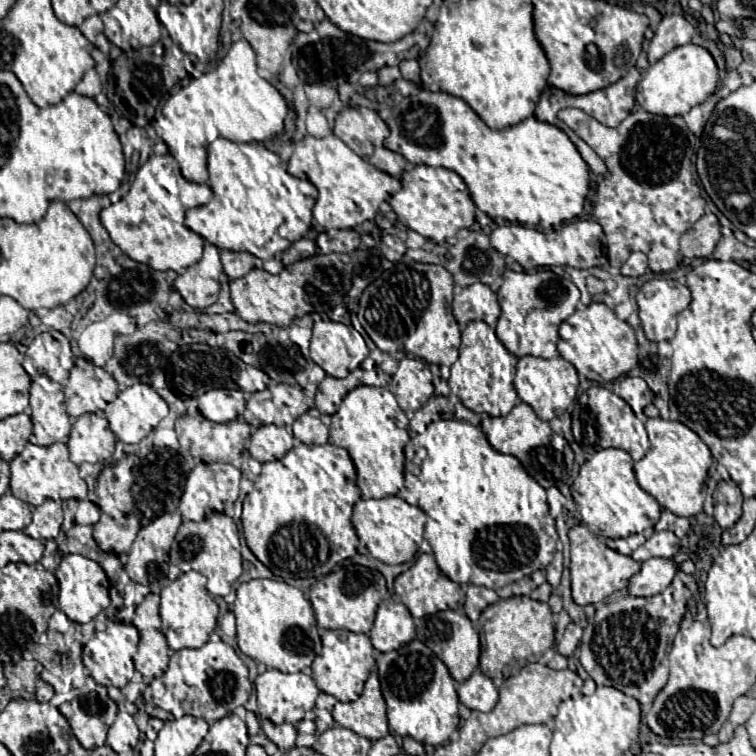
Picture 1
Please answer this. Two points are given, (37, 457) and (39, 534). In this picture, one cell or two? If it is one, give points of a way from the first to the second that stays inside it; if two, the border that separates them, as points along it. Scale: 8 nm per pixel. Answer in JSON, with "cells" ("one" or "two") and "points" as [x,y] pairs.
{"cells":"two","points":[[32,508],[40,506],[40,504],[43,504],[47,499],[61,503]]}

